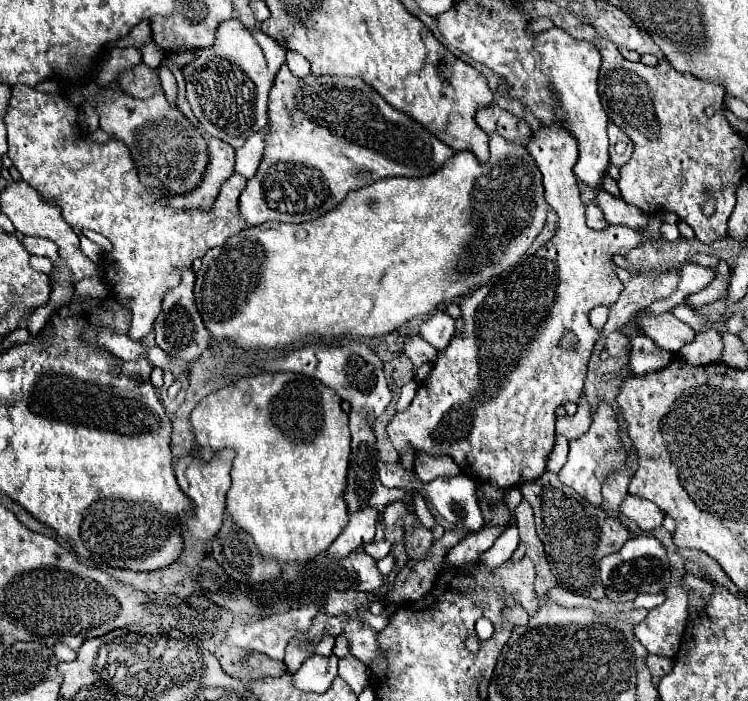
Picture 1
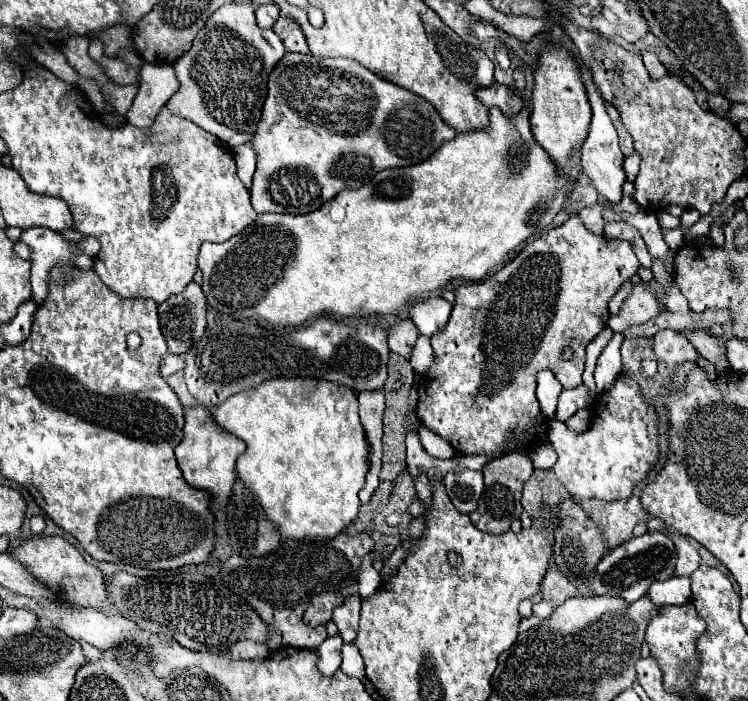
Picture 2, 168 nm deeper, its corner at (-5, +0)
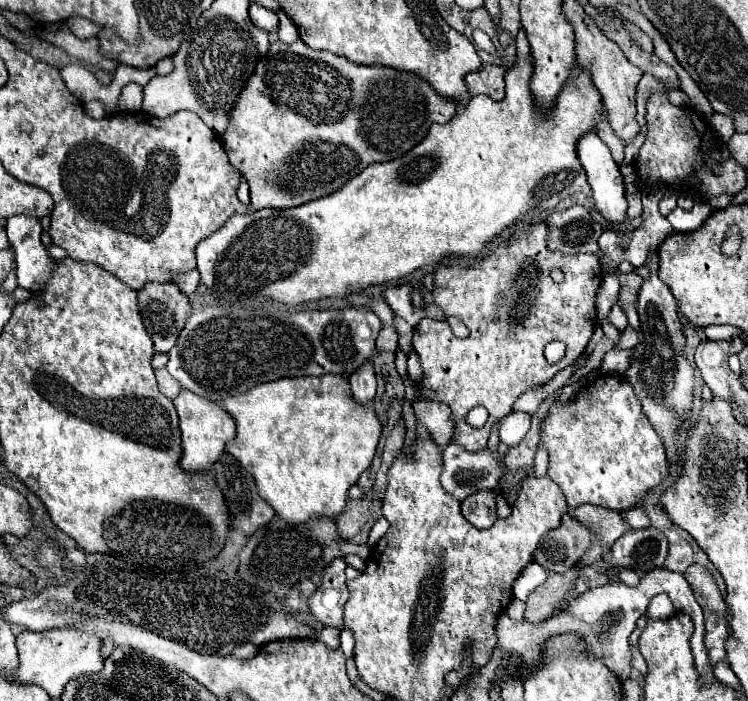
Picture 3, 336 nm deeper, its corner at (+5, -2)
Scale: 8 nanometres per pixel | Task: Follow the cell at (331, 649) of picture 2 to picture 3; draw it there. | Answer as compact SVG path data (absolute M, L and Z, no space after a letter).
M324 627L324 629L316 635L316 639L318 639L318 641L322 641L328 649L332 649L332 651L334 651L334 649L340 645L338 635L340 635L340 631L338 631L338 629L334 629L334 627Z

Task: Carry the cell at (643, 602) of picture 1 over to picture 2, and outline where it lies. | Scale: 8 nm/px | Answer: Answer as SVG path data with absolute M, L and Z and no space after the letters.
M670 577L668 581L652 583L648 597L656 605L684 605L690 601L690 579L688 577Z

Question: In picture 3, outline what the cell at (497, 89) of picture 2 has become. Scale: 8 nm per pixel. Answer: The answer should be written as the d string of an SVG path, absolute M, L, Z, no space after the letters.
M486 65L480 71L466 75L466 87L470 97L474 95L488 95L494 101L502 101L504 97L504 67Z

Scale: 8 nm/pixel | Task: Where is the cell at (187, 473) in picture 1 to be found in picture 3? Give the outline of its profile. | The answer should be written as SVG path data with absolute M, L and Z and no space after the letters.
M182 391L174 399L174 405L180 417L180 431L182 431L182 457L178 461L180 469L210 471L212 465L222 457L226 443L236 437L234 421L230 421L230 415L226 415L226 411L222 411L218 403L202 399L190 391Z

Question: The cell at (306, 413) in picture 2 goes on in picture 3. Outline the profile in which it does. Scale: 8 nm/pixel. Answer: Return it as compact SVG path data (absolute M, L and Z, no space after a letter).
M336 375L262 383L242 395L226 397L222 409L236 423L236 439L226 445L226 451L254 477L258 495L288 525L308 523L312 517L338 517L346 507L348 489L370 467L380 439L374 407L356 407L348 379Z

